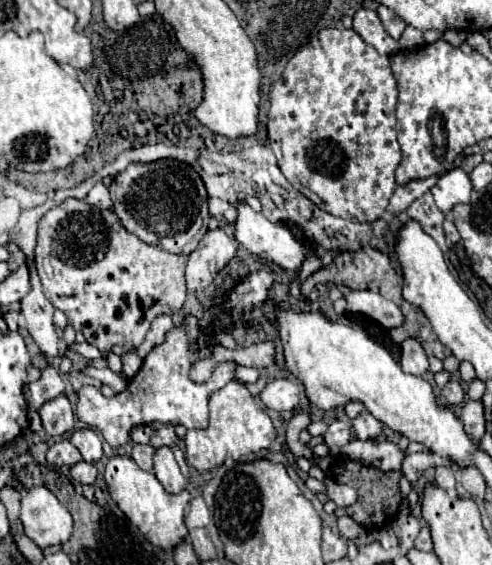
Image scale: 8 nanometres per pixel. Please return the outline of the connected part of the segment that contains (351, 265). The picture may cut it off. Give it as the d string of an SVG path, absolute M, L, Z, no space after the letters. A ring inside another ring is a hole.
M362 247L356 253L348 253L348 251L340 253L340 255L334 257L334 261L326 269L320 269L314 275L310 275L302 285L304 301L308 301L308 295L310 295L310 291L316 283L328 283L328 281L332 281L336 285L346 285L348 289L378 289L380 295L384 295L386 299L398 303L400 309L404 307L404 299L402 299L402 281L404 281L404 277L394 271L394 267L390 263L390 257L386 253L374 251L372 247Z

